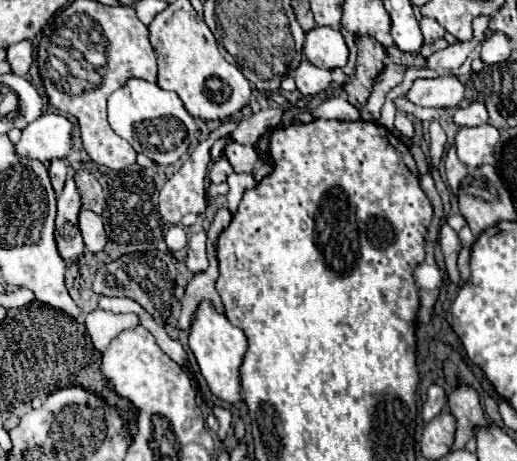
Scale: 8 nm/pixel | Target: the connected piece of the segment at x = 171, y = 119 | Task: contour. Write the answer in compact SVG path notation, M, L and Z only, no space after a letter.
M128 79L126 85L108 97L108 123L136 153L144 153L160 165L176 163L188 153L188 147L196 137L196 121L186 111L182 99L174 91L164 91L156 83L144 79Z

